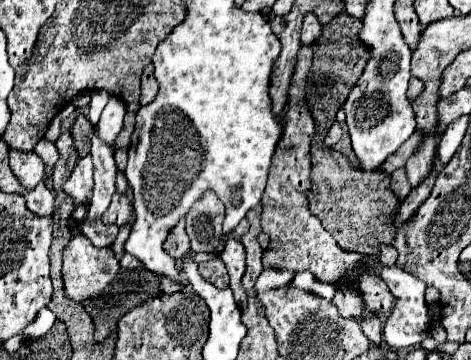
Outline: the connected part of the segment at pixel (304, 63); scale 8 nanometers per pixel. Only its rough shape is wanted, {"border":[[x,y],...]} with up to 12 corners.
{"border":[[297,53],[283,137],[263,193],[265,269],[357,289],[373,315],[395,297],[379,257],[339,249],[309,213],[315,121]]}

